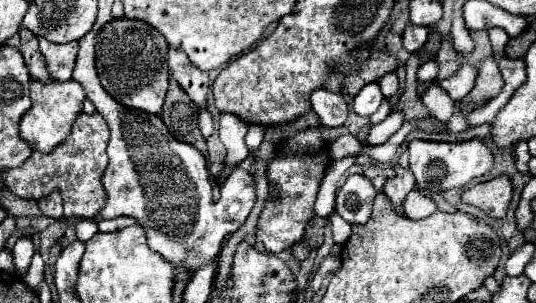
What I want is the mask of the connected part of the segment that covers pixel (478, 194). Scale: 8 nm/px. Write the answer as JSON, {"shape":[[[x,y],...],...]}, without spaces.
{"shape":[[[501,175],[491,181],[483,181],[483,183],[477,183],[469,189],[465,189],[461,195],[461,201],[483,209],[487,215],[491,215],[495,219],[501,219],[507,213],[507,205],[511,201],[511,191],[513,191],[513,185],[511,185],[509,177]]]}

